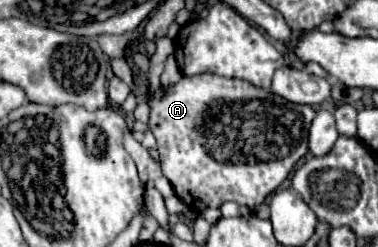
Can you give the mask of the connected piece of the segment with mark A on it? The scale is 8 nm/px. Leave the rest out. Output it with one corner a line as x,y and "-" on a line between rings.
210,73
182,77
174,87
158,89
154,93
154,99
150,101
150,109
152,109
150,129
158,141
162,173
172,183
182,203
186,203
196,213
204,211
206,207
220,207
226,201
236,201
246,207
260,205
272,191
278,189
280,183
284,183
284,179
290,175
294,165
308,153
308,129
312,119
316,117
316,111
310,105
288,103
286,99
272,95
266,89
258,89
250,85
248,81
226,79

